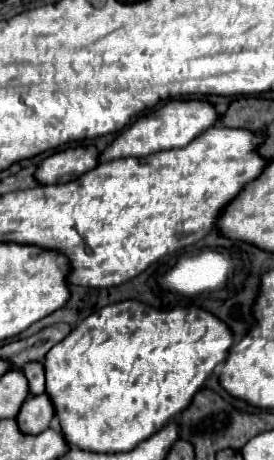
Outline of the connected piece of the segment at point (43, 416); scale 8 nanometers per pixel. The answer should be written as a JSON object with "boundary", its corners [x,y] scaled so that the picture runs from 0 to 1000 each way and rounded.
{"boundary":[[[157,854],[157,859],[120,859],[84,876],[62,915],[77,920],[84,937],[120,937],[128,946],[135,937],[164,937],[164,928],[193,920],[193,907],[201,907],[193,872],[172,854]]]}

